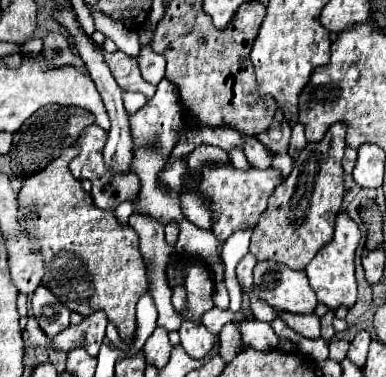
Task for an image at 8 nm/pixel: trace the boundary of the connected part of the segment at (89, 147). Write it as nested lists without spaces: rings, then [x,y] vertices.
[[[96,124],[88,126],[82,130],[82,136],[78,138],[78,146],[80,146],[80,152],[78,156],[70,162],[70,172],[78,178],[78,180],[90,180],[92,182],[92,198],[94,198],[94,204],[102,210],[116,210],[116,206],[124,200],[132,200],[136,194],[138,194],[138,188],[140,188],[140,180],[134,172],[126,172],[124,176],[114,176],[112,170],[108,170],[104,166],[104,158],[102,158],[102,148],[104,148],[104,140],[106,140],[106,134],[102,128],[98,128]]]

